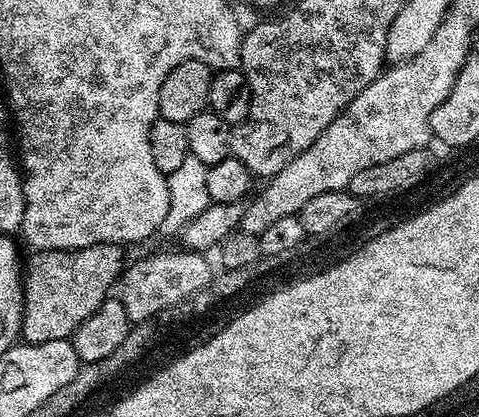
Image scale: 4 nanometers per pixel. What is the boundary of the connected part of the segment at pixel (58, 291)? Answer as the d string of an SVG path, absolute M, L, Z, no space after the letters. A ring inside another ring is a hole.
M98 244L77 250L32 251L21 272L22 339L29 344L40 344L70 338L77 326L112 295L125 268L123 252L117 244Z

